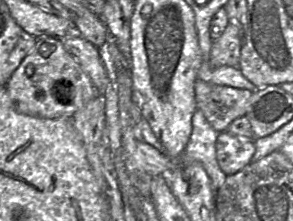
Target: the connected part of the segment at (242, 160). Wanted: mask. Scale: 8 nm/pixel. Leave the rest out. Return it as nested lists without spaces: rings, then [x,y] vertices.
[[[225,131],[219,133],[216,142],[216,156],[222,171],[233,175],[252,163],[256,152],[252,139],[242,139]]]

